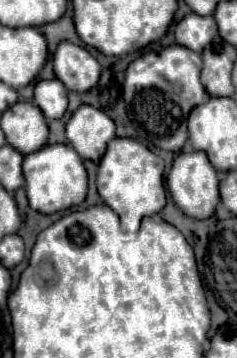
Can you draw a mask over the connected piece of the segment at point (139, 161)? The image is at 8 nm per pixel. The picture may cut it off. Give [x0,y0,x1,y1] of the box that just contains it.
[97,138,165,232]

